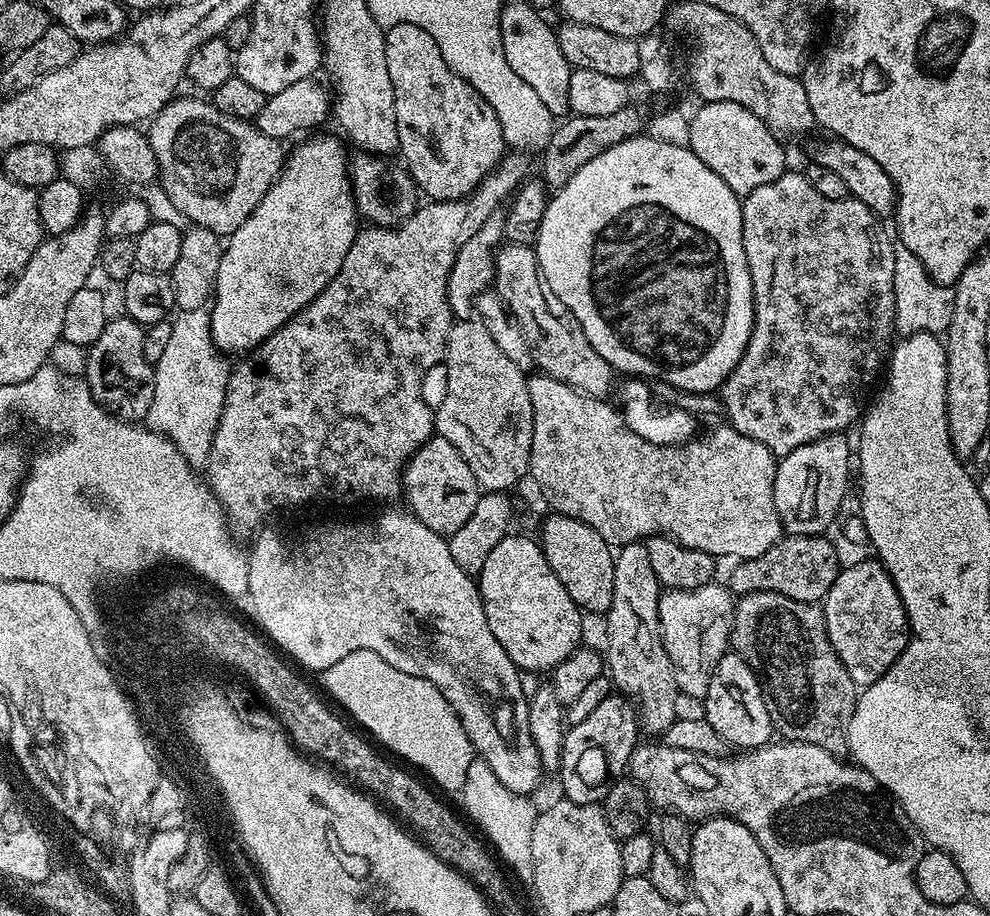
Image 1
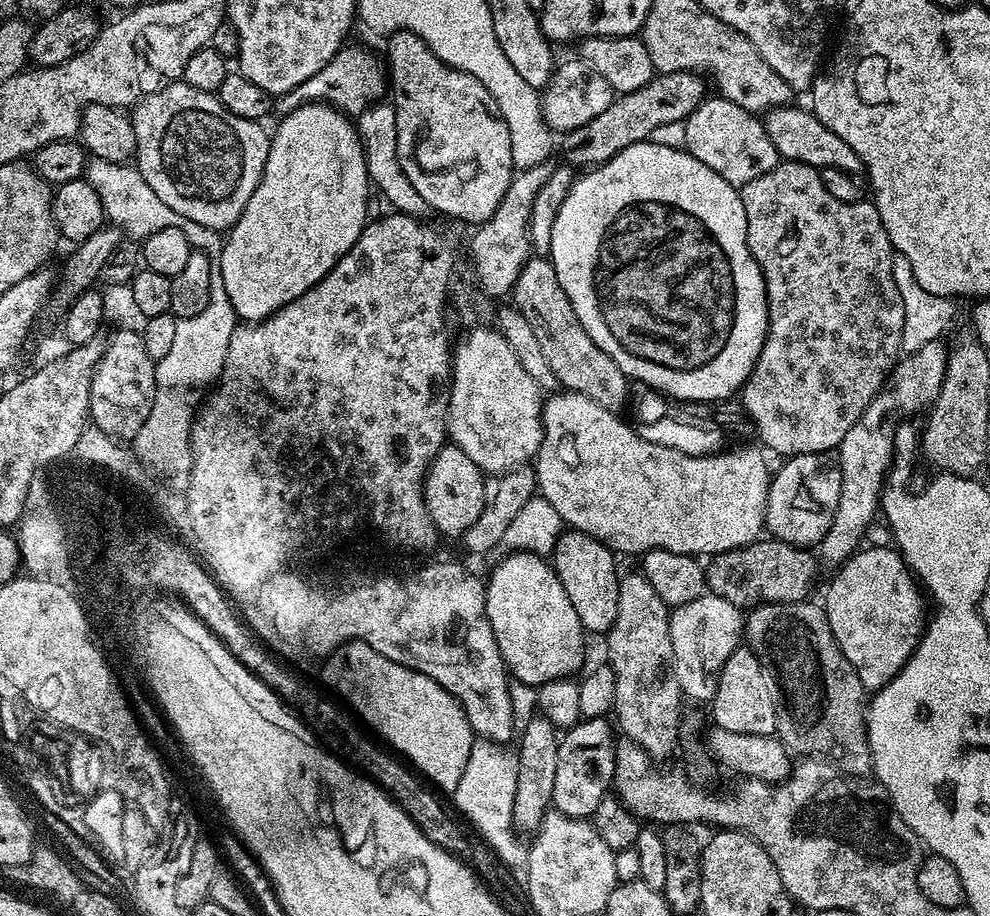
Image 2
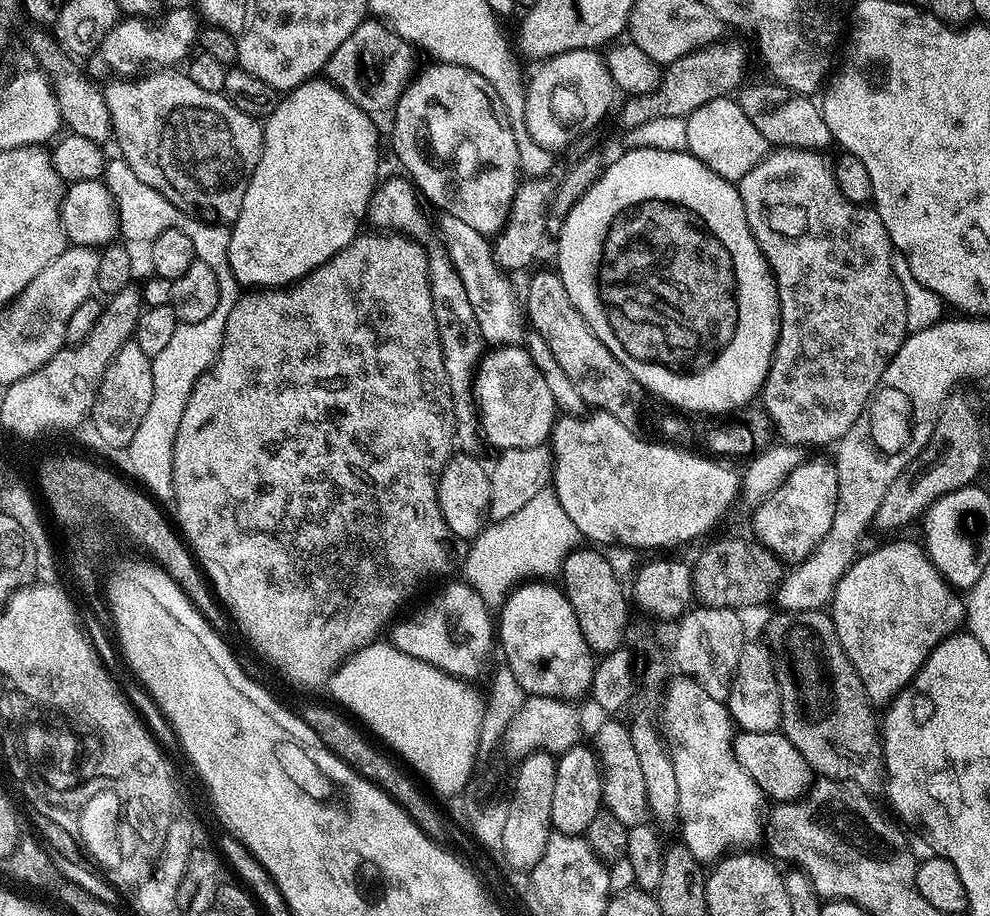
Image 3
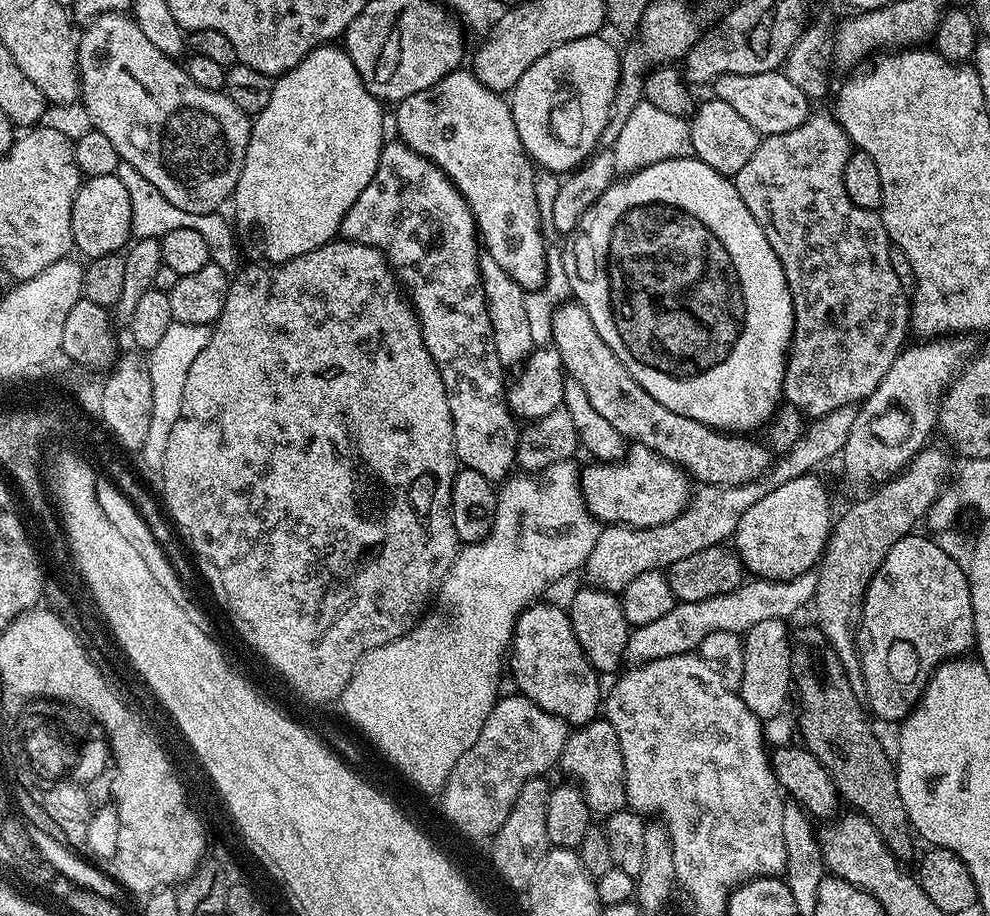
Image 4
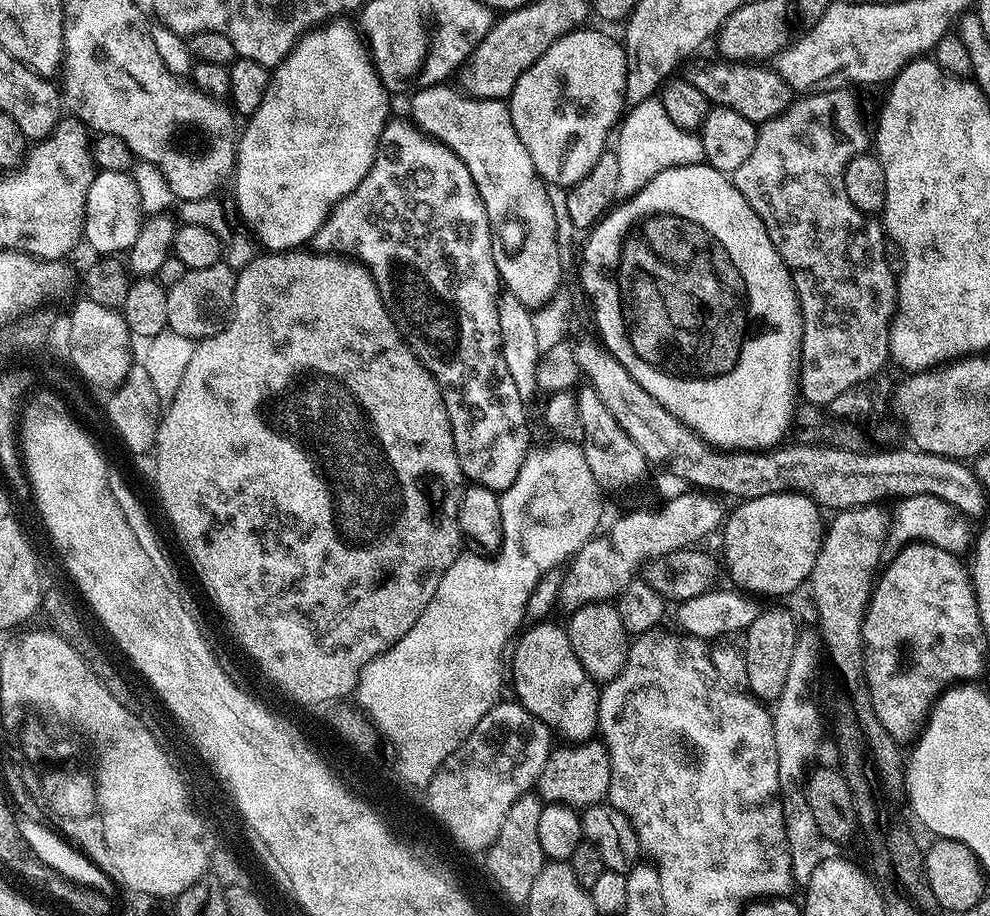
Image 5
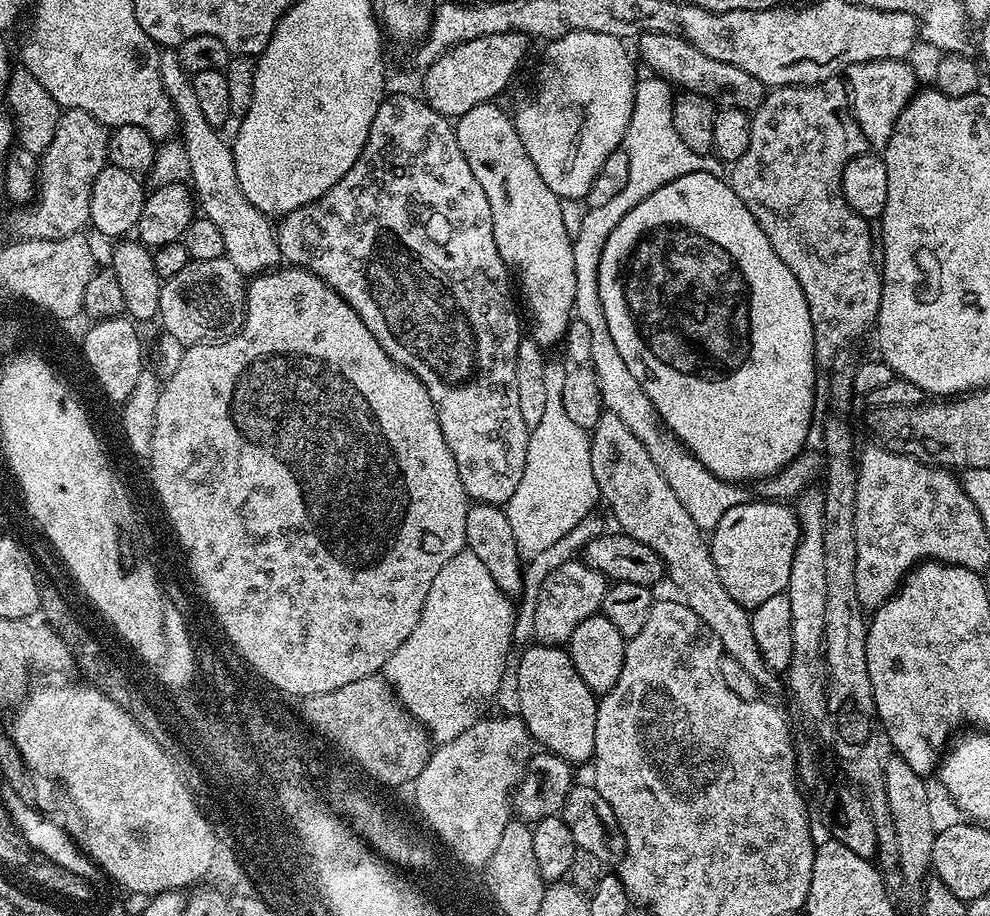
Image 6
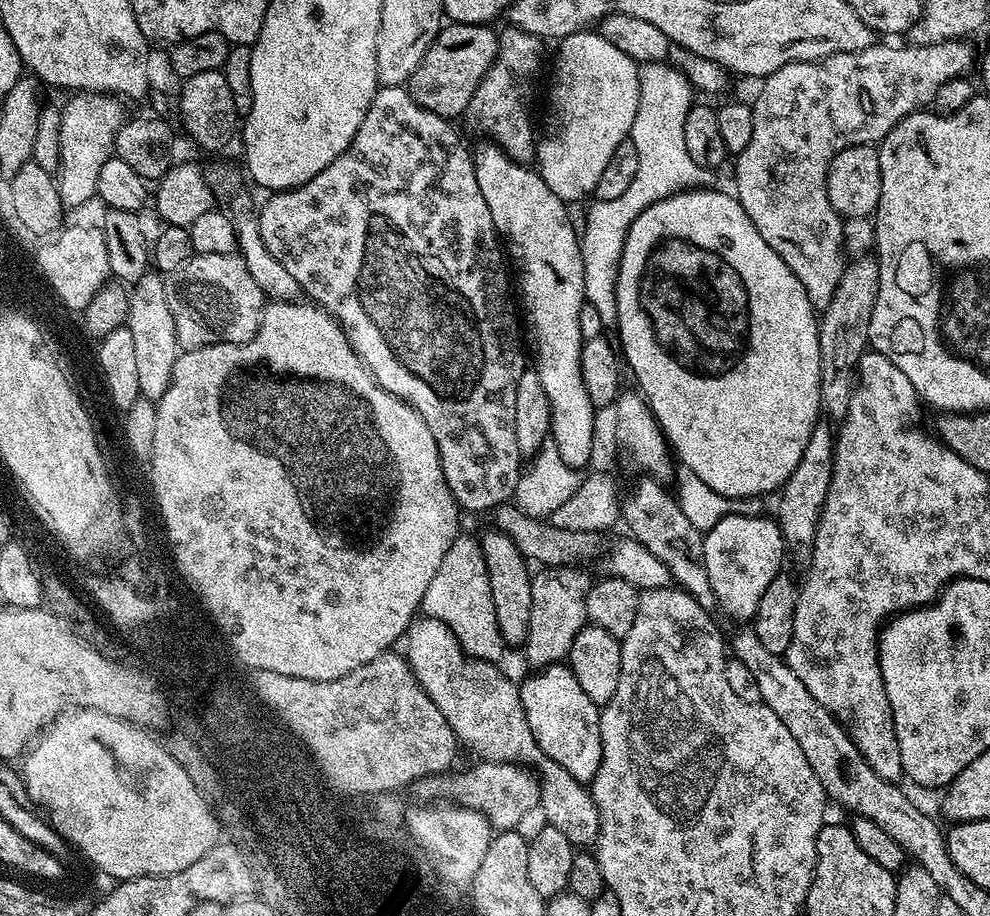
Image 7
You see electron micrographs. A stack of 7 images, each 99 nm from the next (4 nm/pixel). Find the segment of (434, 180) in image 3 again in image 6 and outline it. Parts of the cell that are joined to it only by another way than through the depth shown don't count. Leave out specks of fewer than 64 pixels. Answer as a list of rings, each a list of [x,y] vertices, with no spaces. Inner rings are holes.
[[[489,102],[474,106],[474,110],[466,110],[455,121],[458,146],[462,146],[462,154],[466,154],[466,162],[470,162],[470,170],[474,170],[474,178],[486,193],[486,202],[490,202],[490,218],[494,222],[494,242],[498,246],[498,254],[502,262],[514,273],[518,292],[524,295],[524,304],[528,307],[528,316],[532,319],[531,339],[540,348],[548,350],[551,344],[559,345],[568,329],[569,320],[573,319],[575,306],[575,272],[573,239],[566,234],[565,223],[562,222],[562,206],[560,197],[542,182],[542,174],[534,170],[534,162],[530,162],[530,154],[526,154],[526,146],[522,146],[522,138],[518,138],[518,130],[513,117],[499,108],[499,103]]]

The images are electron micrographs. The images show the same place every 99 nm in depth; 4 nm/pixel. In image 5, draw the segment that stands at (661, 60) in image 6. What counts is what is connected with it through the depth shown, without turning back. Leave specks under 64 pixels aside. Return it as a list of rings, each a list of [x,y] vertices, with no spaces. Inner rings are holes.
[[[723,58],[715,59],[693,59],[691,62],[685,63],[682,68],[683,79],[688,80],[690,86],[695,86],[697,90],[702,90],[702,94],[706,94],[709,105],[734,110],[736,113],[742,114],[742,118],[746,118],[750,123],[759,126],[767,122],[770,118],[774,118],[784,112],[789,104],[792,103],[794,99],[792,87],[771,67],[762,68],[766,66],[761,66],[756,62],[729,62]]]

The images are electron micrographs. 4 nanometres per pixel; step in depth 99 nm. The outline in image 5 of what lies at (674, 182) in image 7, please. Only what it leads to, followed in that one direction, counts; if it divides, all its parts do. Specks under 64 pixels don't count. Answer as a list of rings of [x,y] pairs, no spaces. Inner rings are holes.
[[[658,98],[643,100],[627,109],[614,136],[614,151],[618,158],[618,193],[624,198],[635,196],[638,190],[648,187],[648,183],[656,180],[658,174],[704,163],[699,135],[674,126]]]

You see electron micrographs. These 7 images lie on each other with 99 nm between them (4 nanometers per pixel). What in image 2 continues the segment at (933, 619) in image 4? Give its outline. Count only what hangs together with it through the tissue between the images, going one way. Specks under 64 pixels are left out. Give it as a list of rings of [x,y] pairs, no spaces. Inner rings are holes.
[[[892,546],[861,547],[848,561],[839,565],[837,572],[840,573],[828,584],[828,593],[822,599],[822,607],[846,662],[854,666],[864,689],[875,694],[899,674],[902,666],[906,666],[906,662],[914,654],[920,637],[924,634],[926,596],[912,571],[908,569],[904,557]]]

